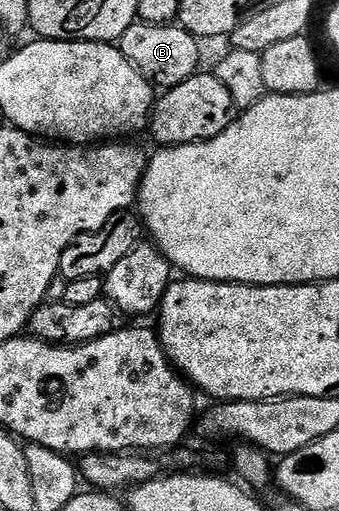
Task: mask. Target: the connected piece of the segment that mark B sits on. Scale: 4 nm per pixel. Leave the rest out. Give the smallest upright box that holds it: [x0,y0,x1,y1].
[119,21,202,89]

